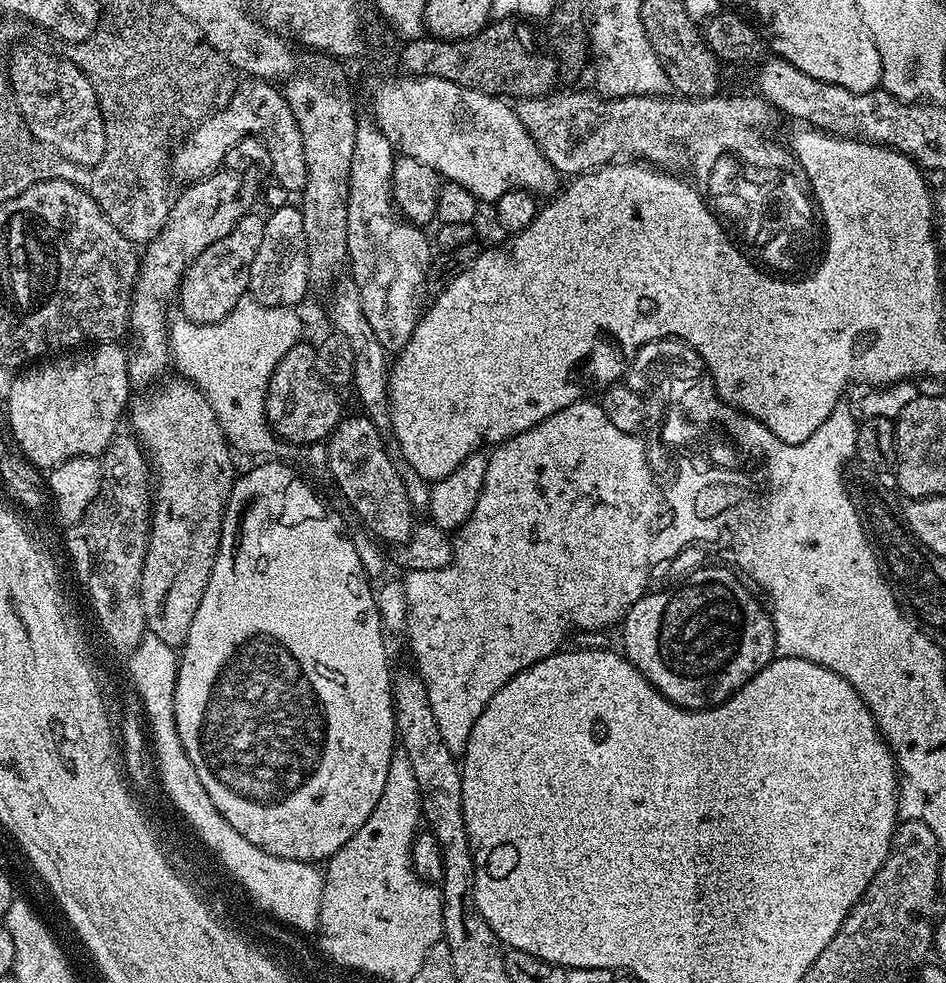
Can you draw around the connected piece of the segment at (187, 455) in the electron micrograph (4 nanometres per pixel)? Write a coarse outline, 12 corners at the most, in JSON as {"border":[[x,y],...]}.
{"border":[[161,379],[130,404],[154,473],[140,583],[179,649],[238,469],[208,399]]}

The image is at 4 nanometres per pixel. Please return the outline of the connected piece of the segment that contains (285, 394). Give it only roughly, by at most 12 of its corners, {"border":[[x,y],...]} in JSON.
{"border":[[290,346],[270,374],[268,424],[281,441],[327,441],[342,419],[315,347]]}

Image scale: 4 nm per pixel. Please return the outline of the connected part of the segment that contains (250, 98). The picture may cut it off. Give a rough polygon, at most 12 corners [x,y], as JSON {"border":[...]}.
{"border":[[245,79],[170,156],[183,182],[205,180],[244,136],[303,193],[306,150],[283,91]]}

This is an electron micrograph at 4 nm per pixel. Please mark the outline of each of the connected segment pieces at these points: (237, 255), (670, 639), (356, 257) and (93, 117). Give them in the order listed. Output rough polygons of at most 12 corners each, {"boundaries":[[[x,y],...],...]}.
{"boundaries":[[[249,214],[198,261],[179,297],[193,324],[245,299],[265,217]],[[731,567],[637,604],[623,655],[679,708],[714,708],[776,656]],[[357,119],[347,267],[378,342],[422,315],[434,248],[392,198],[397,157]],[[11,49],[20,117],[81,168],[108,149],[102,102],[78,66]]]}

